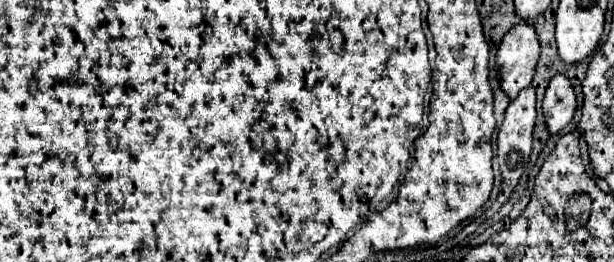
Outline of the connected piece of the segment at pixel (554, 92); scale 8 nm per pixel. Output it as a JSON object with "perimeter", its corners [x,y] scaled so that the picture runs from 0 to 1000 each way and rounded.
{"perimeter":[[[912,279],[899,294],[886,363],[883,424],[896,508],[909,508],[932,462],[938,431],[938,355],[922,286]]]}

